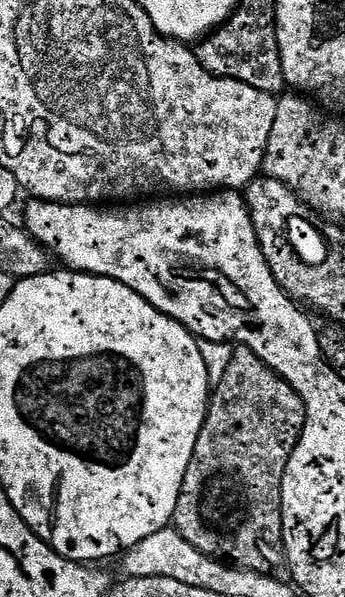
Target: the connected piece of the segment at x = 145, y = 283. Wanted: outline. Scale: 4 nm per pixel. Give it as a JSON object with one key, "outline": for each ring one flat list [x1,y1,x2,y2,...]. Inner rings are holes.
{"outline":[[160,197,155,201,140,201,135,205,89,205,86,203,54,203,46,199,33,198,32,204,24,211,23,226,53,256,61,259,65,268,73,271,85,271,88,275,101,275,107,279,118,281,130,289,134,289,154,309,171,319,177,319,187,331,201,340,209,339,212,343,232,343,248,347,268,367,286,380,293,388,296,379,292,379,292,311,301,311,301,306,290,297,275,279,260,247,228,247,228,235,224,231,196,231,196,203,189,203,186,197],[192,263,208,263,208,267,192,267],[180,267,192,267,192,275,180,275]]}

